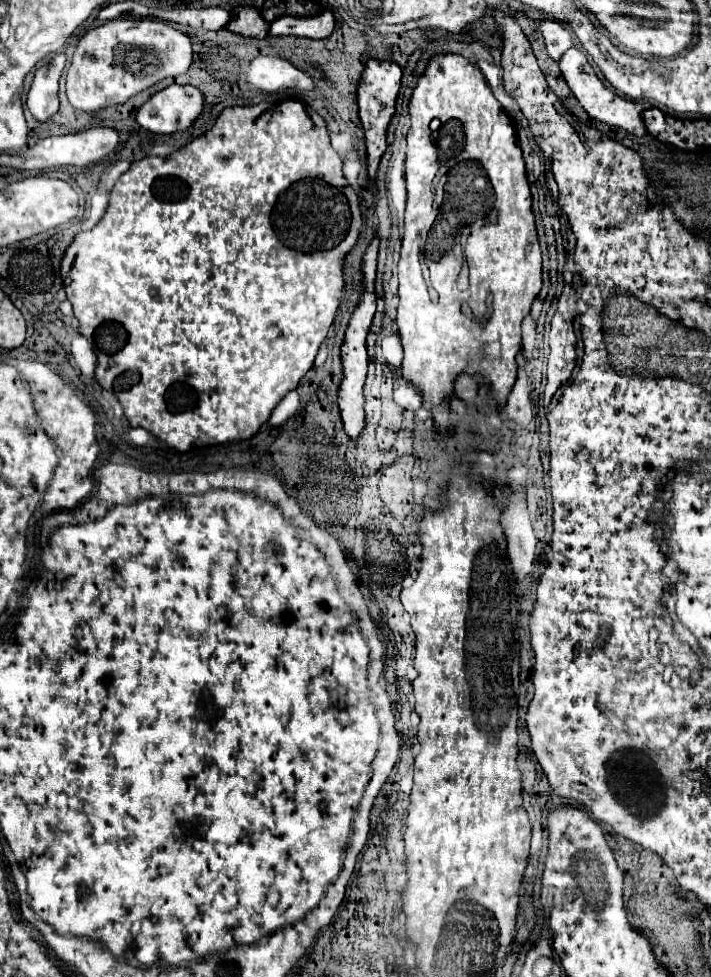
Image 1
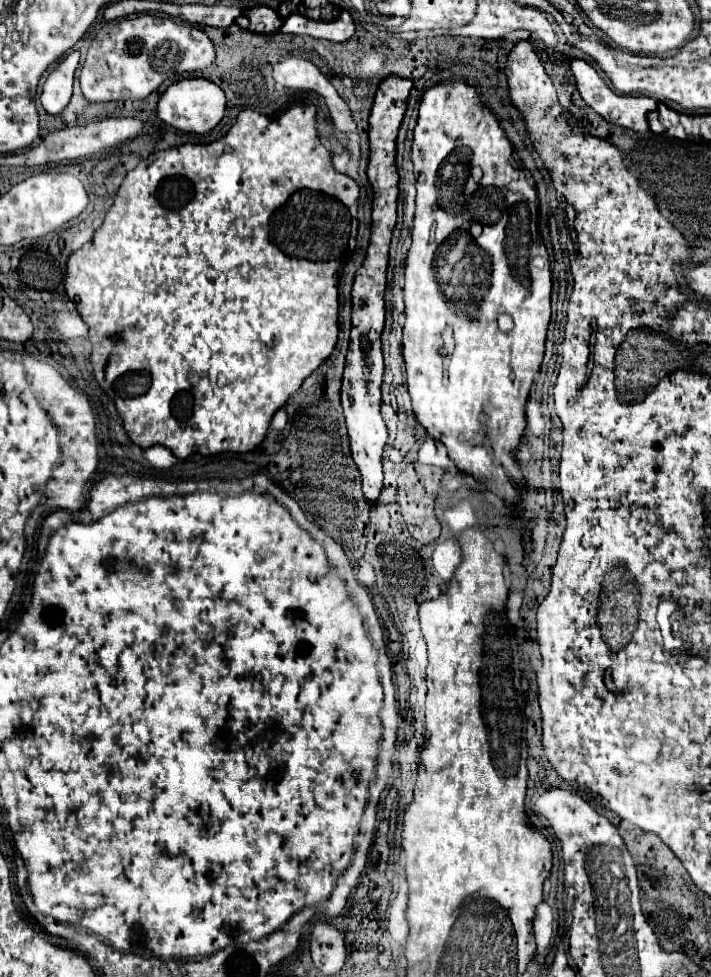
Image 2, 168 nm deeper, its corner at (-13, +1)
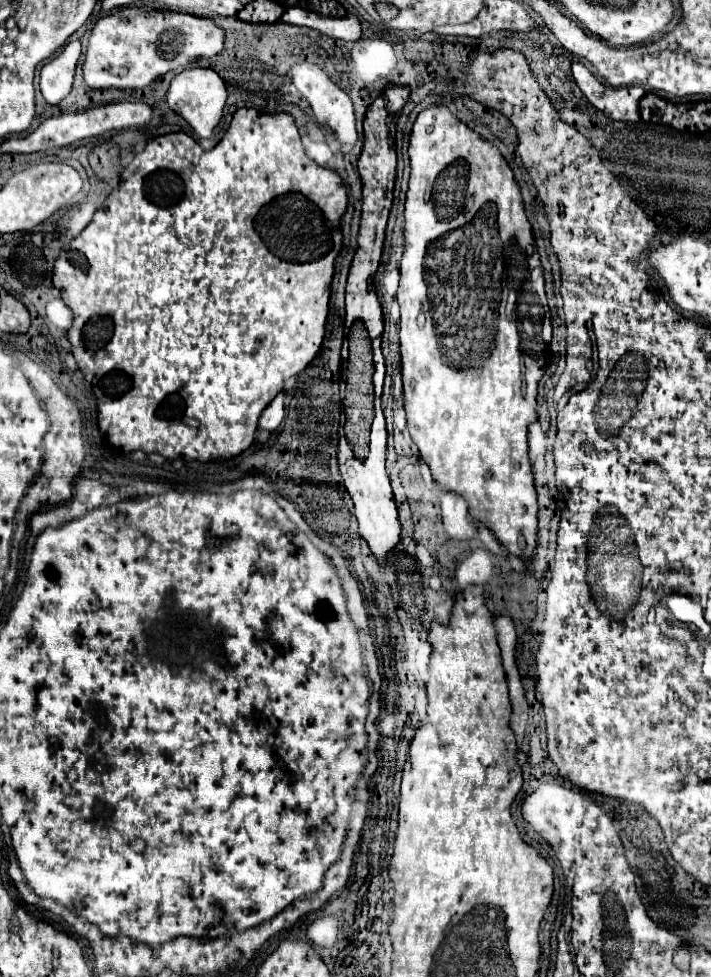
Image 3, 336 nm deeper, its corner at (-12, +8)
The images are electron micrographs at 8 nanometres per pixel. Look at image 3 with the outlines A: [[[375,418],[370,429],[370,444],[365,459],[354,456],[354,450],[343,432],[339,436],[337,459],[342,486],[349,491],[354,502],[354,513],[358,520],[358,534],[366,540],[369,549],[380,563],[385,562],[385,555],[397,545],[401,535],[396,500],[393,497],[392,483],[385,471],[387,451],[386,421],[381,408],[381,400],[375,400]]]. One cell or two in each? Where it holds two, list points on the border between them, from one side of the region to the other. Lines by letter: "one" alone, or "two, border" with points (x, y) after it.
A: one

